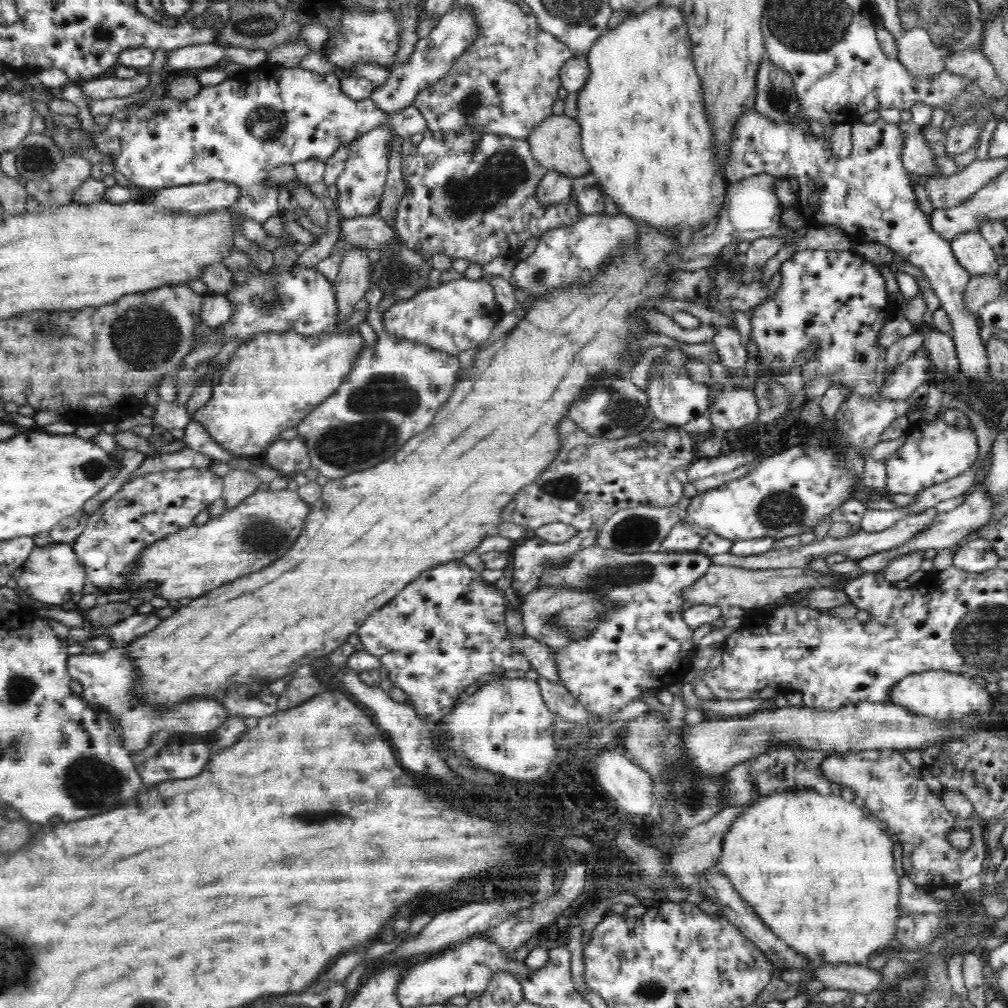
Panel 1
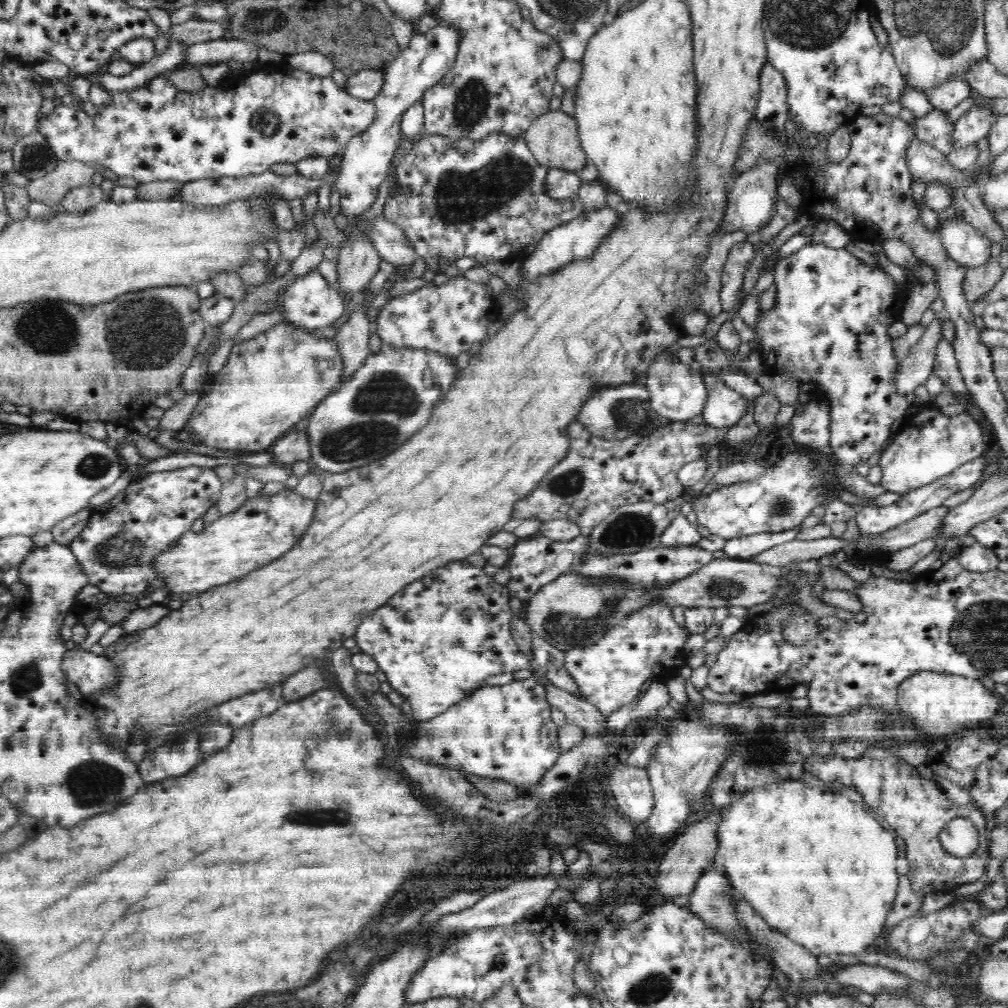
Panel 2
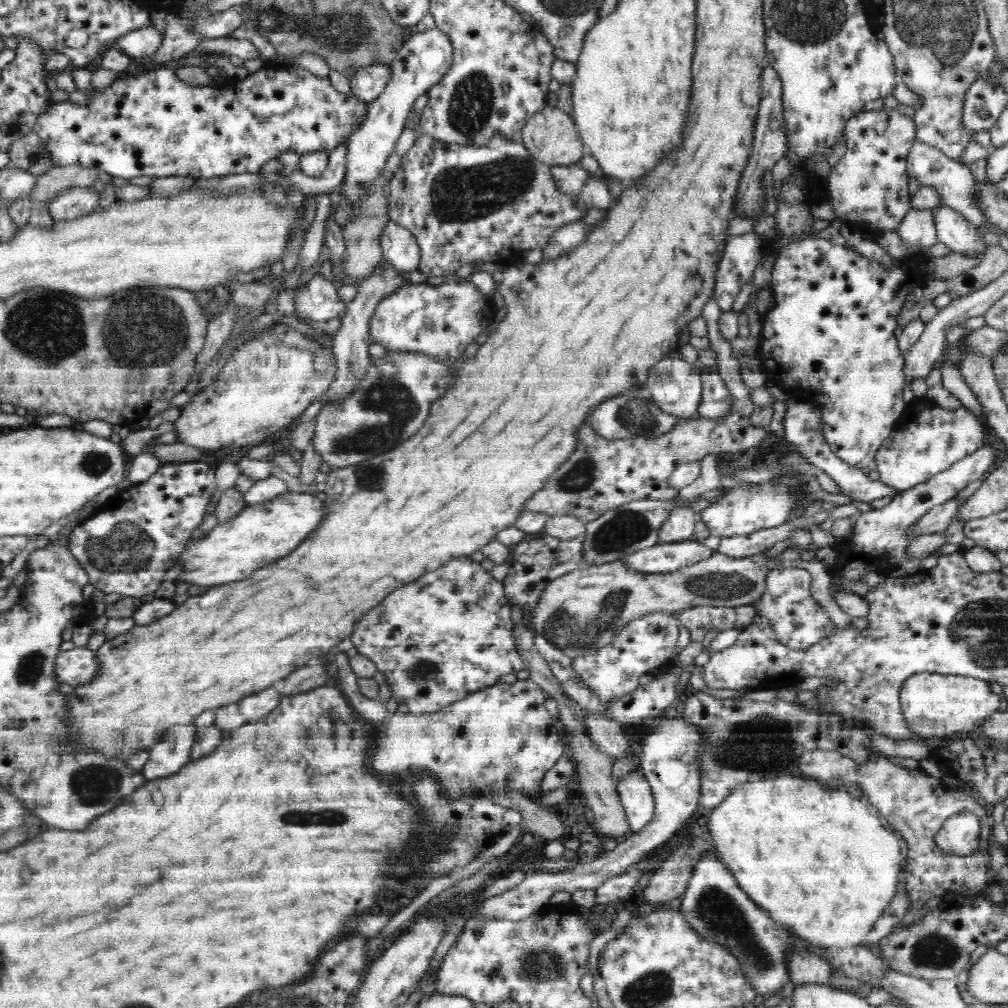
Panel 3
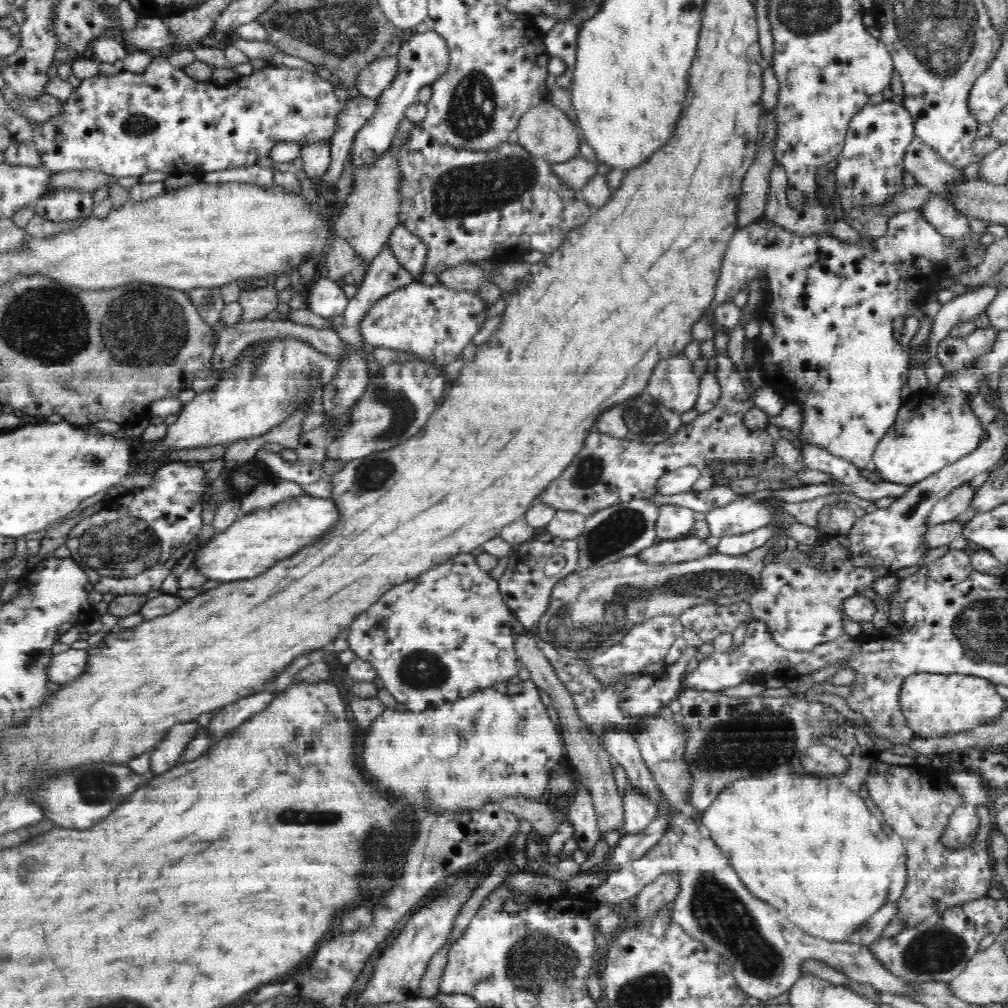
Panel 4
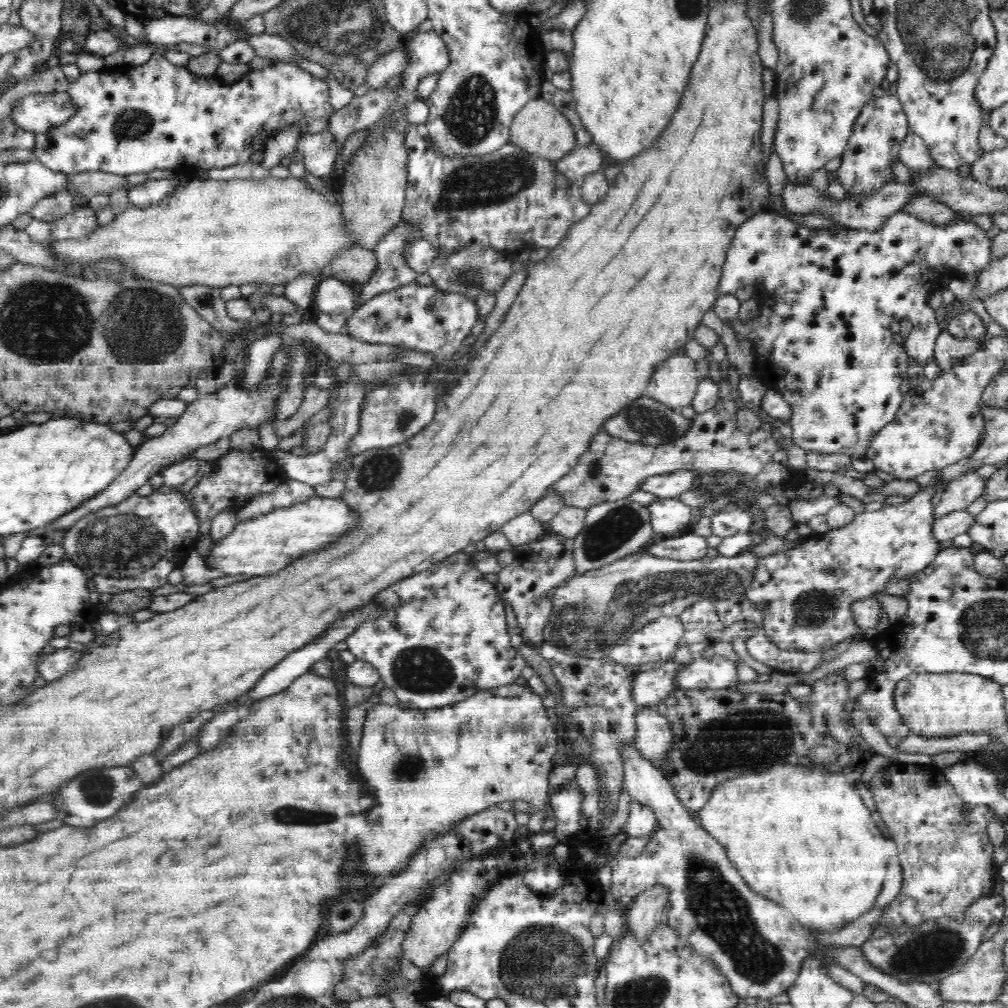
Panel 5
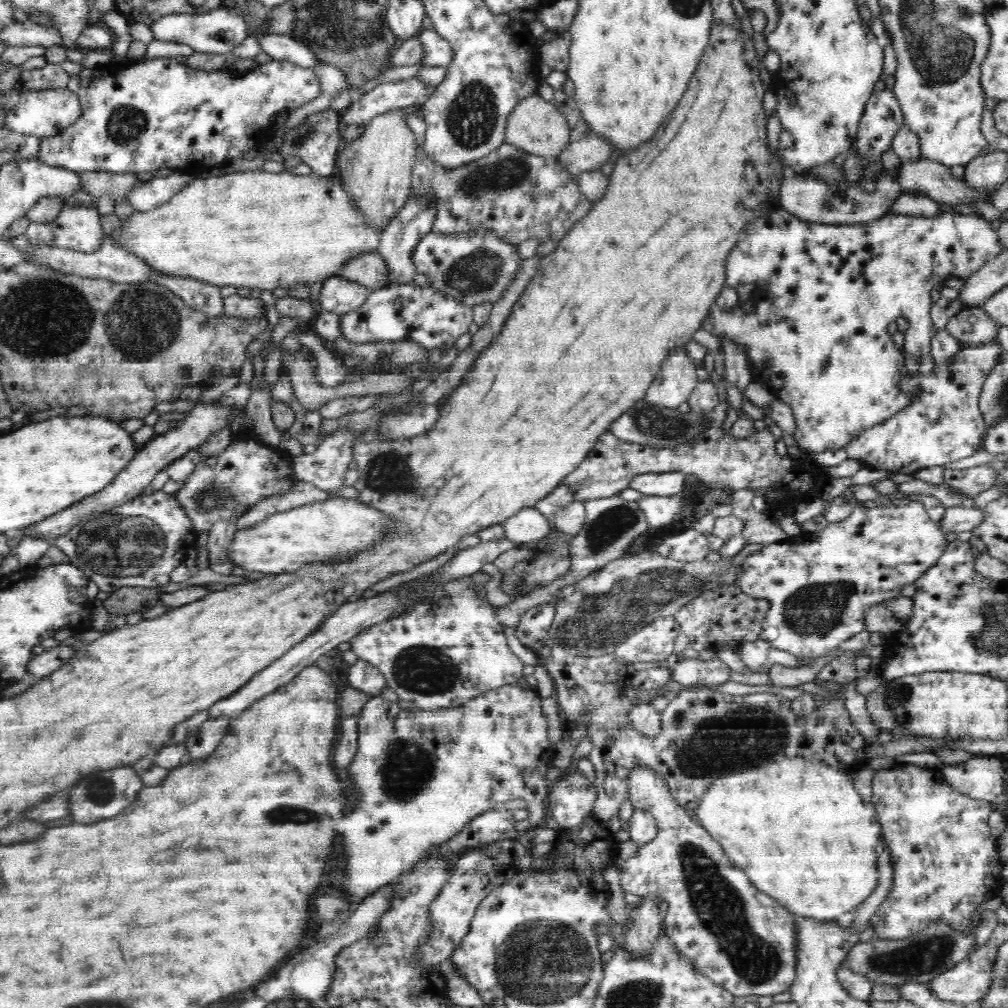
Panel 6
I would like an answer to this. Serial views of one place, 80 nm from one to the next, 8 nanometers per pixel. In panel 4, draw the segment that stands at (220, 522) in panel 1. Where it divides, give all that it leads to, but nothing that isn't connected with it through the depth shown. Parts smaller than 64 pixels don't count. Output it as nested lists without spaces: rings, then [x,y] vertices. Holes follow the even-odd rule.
[[[311,495],[288,498],[270,508],[254,510],[236,522],[215,532],[212,540],[202,548],[202,556],[194,562],[196,568],[210,580],[242,580],[264,574],[268,566],[296,554],[314,539],[320,538],[337,519],[337,508],[332,501]]]

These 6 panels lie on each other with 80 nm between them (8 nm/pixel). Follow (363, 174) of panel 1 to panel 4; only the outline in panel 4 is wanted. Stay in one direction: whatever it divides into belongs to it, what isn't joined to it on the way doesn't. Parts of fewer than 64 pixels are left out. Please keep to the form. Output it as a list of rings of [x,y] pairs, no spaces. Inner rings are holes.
[[[434,30],[416,32],[408,39],[408,42],[400,47],[396,57],[398,57],[396,78],[378,97],[376,111],[373,112],[372,118],[356,132],[356,138],[353,139],[353,144],[350,146],[354,175],[358,175],[361,169],[368,169],[374,165],[374,162],[378,162],[383,154],[390,150],[392,140],[400,128],[400,122],[406,118],[404,116],[406,108],[418,102],[417,96],[420,89],[426,84],[438,81],[449,65],[447,41],[443,35]]]

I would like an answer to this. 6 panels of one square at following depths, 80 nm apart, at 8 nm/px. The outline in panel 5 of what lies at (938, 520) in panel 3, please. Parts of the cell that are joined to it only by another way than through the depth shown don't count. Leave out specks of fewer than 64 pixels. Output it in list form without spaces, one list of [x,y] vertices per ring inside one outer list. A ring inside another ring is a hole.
[[[977,471],[964,473],[946,486],[931,515],[937,519],[954,513],[955,510],[967,510],[983,494],[986,482],[987,479]]]

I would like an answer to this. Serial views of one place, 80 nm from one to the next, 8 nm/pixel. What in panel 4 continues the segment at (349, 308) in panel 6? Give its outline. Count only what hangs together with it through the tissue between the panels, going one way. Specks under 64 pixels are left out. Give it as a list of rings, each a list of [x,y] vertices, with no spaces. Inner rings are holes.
[[[323,274],[322,280],[318,280],[308,294],[310,310],[329,320],[330,316],[343,315],[350,300],[336,281]]]

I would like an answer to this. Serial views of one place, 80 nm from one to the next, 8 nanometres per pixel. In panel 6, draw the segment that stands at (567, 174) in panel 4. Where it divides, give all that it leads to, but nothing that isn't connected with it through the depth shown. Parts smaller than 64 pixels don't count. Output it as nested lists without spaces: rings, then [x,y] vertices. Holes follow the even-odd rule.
[[[592,132],[574,137],[556,158],[560,165],[577,179],[581,173],[598,171],[605,162],[613,160],[609,143]]]

